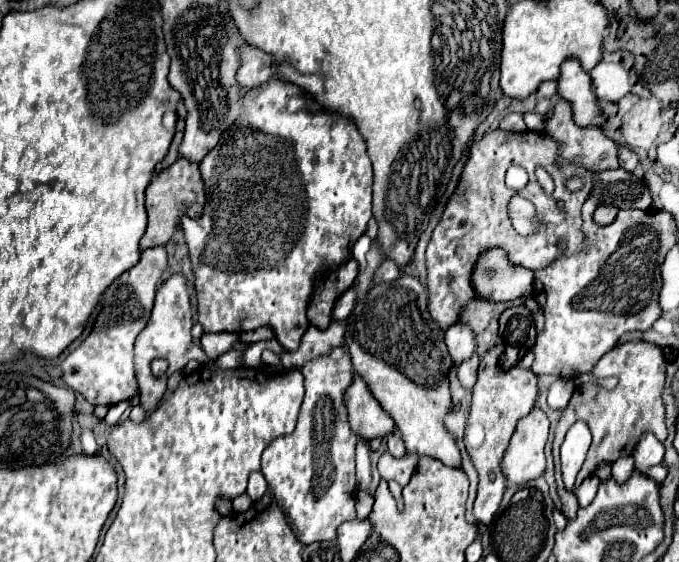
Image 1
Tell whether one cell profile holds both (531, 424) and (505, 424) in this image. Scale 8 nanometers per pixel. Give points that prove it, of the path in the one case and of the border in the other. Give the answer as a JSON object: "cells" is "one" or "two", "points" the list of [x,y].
{"cells":"two","points":[[507,484],[505,475],[501,470],[501,460],[515,433],[517,422],[527,416],[534,407]]}

